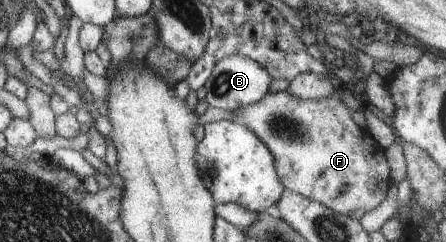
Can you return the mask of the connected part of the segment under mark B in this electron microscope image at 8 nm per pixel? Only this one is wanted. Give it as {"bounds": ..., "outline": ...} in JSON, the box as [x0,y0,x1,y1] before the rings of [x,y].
{"bounds":[203,54,273,111],"outline":[[[232,54],[223,57],[214,65],[210,77],[203,85],[206,88],[206,101],[216,109],[224,109],[224,111],[232,111],[237,107],[253,104],[259,101],[261,97],[269,91],[270,83],[273,77],[248,56],[242,54]]]}

